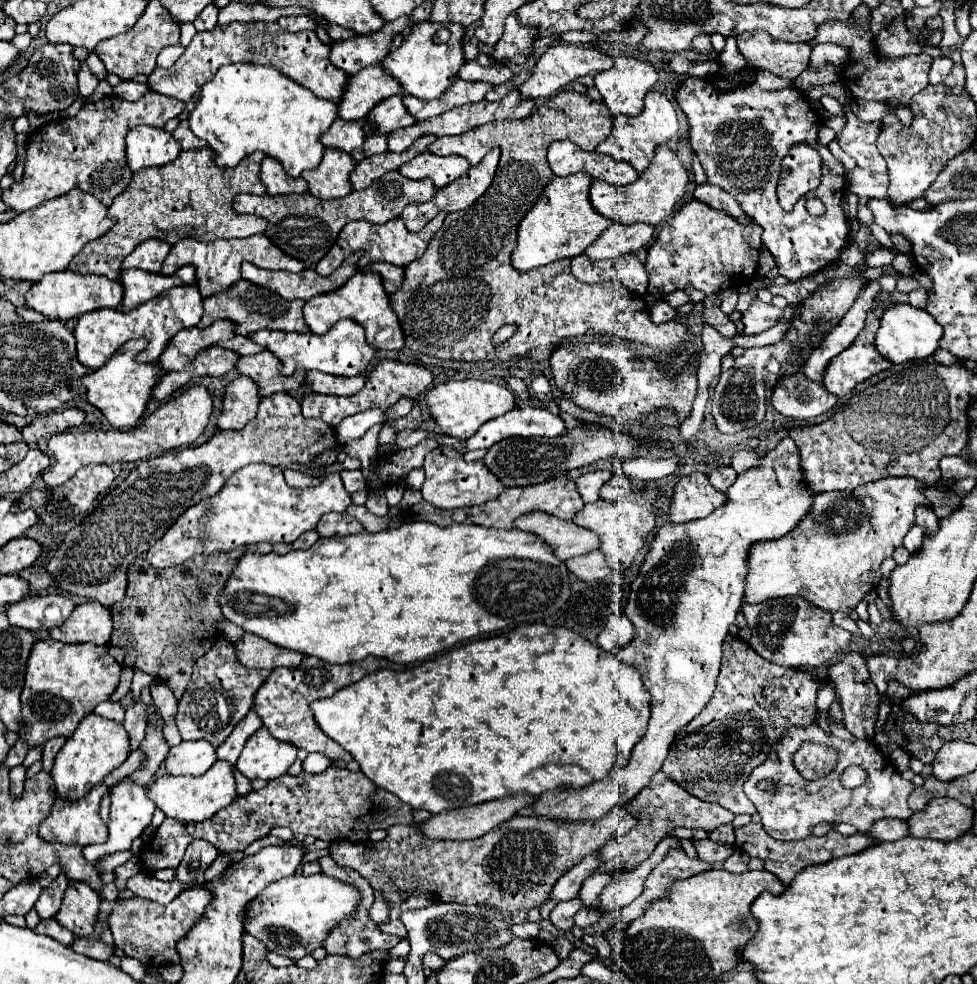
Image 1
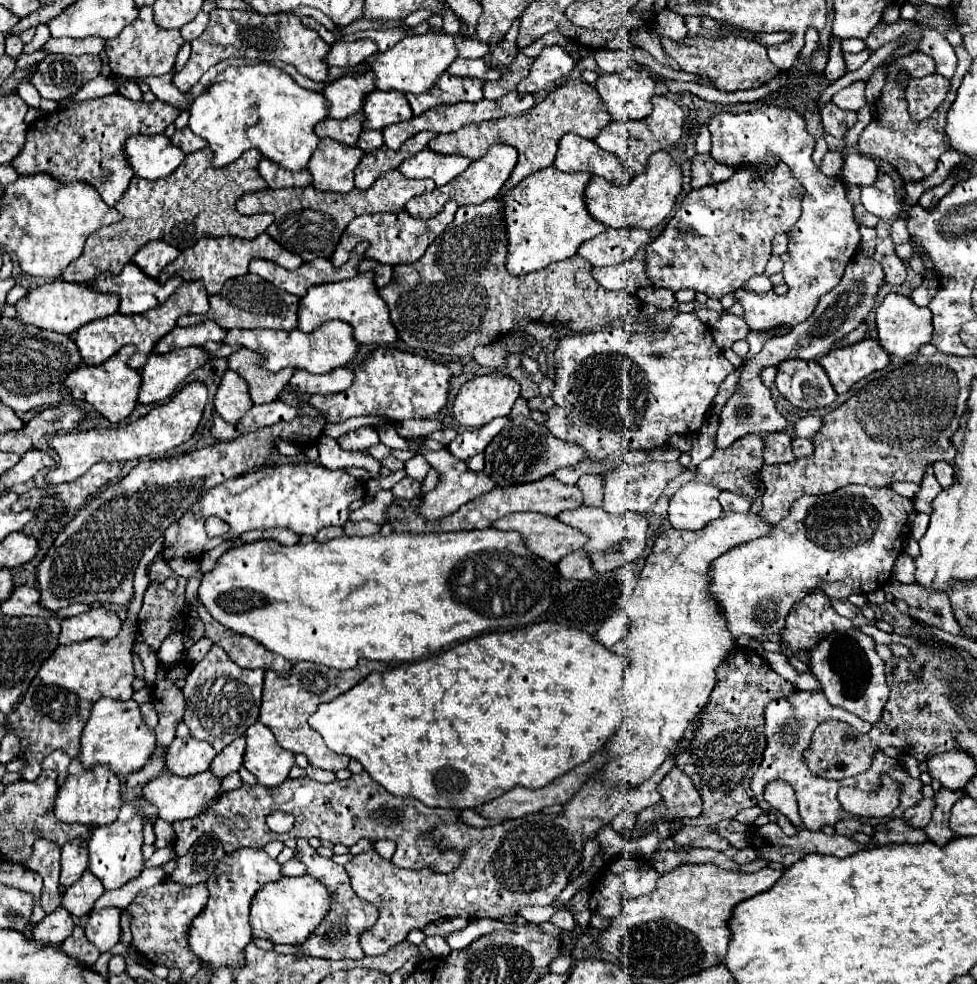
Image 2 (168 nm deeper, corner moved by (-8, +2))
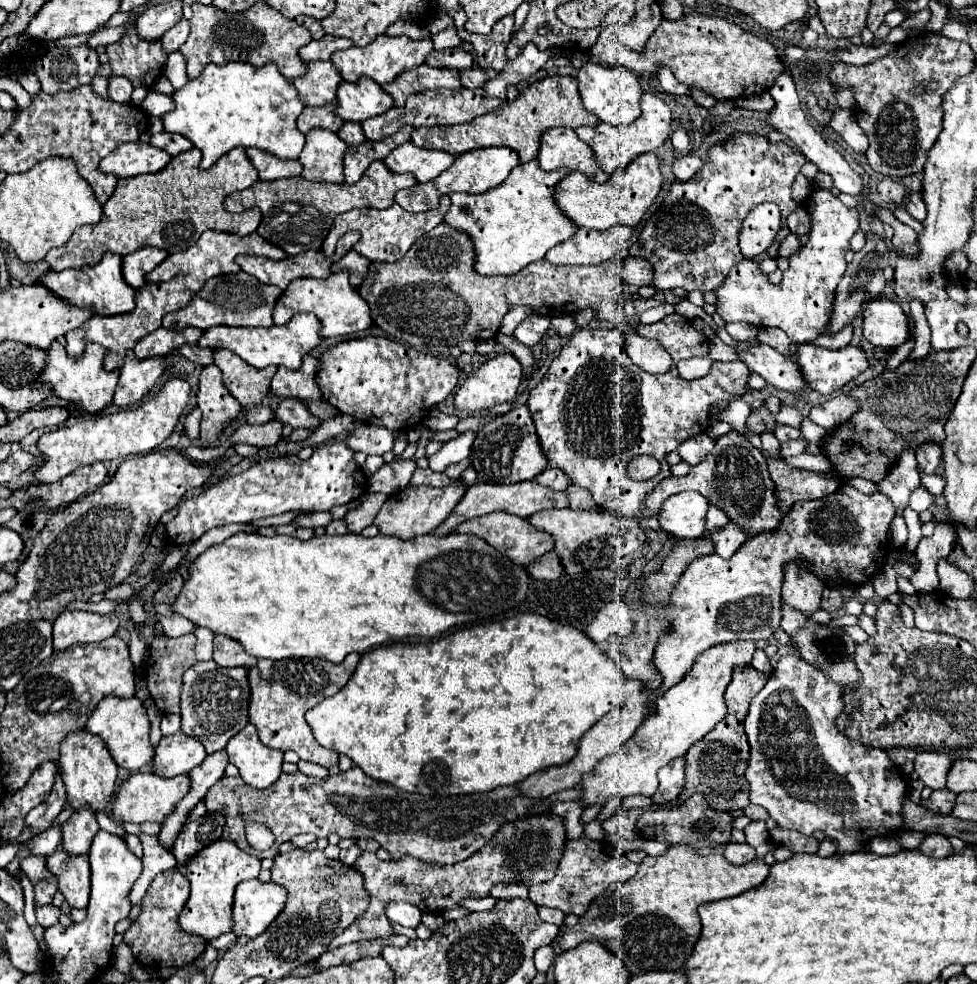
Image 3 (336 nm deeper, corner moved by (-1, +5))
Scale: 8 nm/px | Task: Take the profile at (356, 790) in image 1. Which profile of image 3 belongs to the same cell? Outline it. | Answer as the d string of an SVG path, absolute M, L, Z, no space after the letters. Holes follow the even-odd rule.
M358 766L322 780L304 776L302 772L282 774L274 786L264 790L246 786L240 776L224 776L206 794L206 808L226 814L222 838L236 842L244 852L260 860L276 858L278 846L296 834L310 832L316 838L326 838L330 832L336 832L340 838L374 838L390 852L392 860L410 854L432 864L456 864L486 846L504 824L528 818L532 808L542 806L542 802L544 800L520 794L516 784L498 786L490 792L446 798L410 794L368 778ZM252 820L266 824L274 832L276 842L270 850L258 852L246 842L244 826Z

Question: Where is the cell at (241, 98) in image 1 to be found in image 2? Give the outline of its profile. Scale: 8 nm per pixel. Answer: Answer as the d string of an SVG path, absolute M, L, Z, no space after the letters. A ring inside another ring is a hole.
M265 63L251 65L251 67L249 65L227 67L213 79L213 85L203 95L195 97L189 113L191 113L189 129L209 143L209 147L215 155L215 159L213 159L215 167L225 167L225 165L237 161L241 157L241 153L247 149L259 149L263 153L263 157L275 161L277 165L283 165L285 169L289 169L293 173L303 171L307 167L309 157L313 155L313 151L319 145L319 137L313 133L313 129L317 123L321 123L329 117L329 109L327 109L327 101L325 101L323 93L297 85L291 75L287 75L281 69L269 67Z

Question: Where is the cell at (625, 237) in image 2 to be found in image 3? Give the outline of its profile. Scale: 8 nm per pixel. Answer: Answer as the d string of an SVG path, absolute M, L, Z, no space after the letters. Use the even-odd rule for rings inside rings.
M614 226L604 232L578 228L572 238L550 248L550 252L546 252L544 258L554 266L602 264L612 260L618 252L622 252L630 236L632 228L628 226Z

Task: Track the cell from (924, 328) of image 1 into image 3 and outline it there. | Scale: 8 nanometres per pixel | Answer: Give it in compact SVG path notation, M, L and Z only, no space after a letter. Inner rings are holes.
M874 298L864 304L864 338L872 346L900 346L908 338L908 320L900 308L888 298Z

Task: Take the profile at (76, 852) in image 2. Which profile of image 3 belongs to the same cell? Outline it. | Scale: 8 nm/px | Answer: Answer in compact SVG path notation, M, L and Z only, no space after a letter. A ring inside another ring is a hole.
M90 806L74 810L74 814L64 822L62 828L62 848L72 856L86 854L98 830L100 826L96 822L96 810L92 810Z

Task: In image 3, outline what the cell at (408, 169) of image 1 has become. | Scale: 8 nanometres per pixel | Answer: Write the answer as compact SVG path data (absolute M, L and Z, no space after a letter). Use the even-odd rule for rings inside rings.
M412 142L396 146L386 158L384 164L392 172L410 172L418 182L430 182L434 180L440 172L444 172L450 164L454 162L454 156L442 150L428 150L428 148L418 148Z

